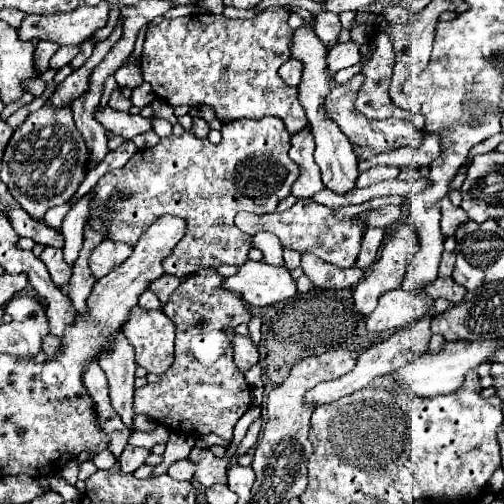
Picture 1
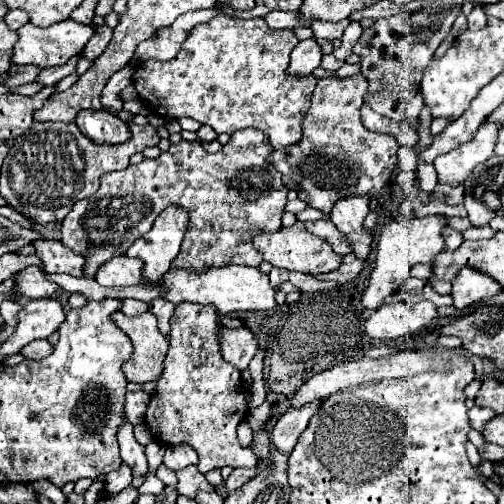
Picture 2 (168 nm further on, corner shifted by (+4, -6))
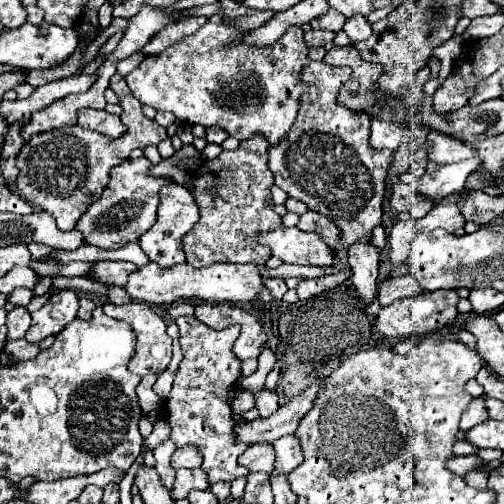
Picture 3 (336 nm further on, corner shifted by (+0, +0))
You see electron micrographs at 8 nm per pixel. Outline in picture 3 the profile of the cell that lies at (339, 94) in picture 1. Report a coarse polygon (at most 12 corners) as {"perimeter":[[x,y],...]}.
{"perimeter":[[309,61],[296,122],[268,150],[276,186],[342,230],[348,246],[380,224],[390,154],[370,118],[338,104],[350,68]]}

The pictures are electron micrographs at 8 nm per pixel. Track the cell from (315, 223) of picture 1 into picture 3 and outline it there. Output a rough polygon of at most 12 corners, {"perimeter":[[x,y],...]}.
{"perimeter":[[280,226],[258,234],[286,264],[330,266],[332,250],[314,234]]}

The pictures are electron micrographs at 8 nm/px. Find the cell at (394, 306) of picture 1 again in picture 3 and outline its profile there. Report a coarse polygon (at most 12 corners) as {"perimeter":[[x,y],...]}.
{"perimeter":[[434,290],[384,306],[376,330],[406,338],[456,318],[458,294]]}

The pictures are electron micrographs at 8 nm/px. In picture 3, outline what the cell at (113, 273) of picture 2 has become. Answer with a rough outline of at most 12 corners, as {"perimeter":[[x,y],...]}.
{"perimeter":[[148,262],[126,292],[146,304],[258,300],[258,264]]}

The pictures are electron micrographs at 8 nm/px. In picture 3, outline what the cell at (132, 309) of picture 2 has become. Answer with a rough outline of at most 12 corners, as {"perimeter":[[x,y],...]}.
{"perimeter":[[108,286],[112,304],[128,304],[132,298],[120,286]]}

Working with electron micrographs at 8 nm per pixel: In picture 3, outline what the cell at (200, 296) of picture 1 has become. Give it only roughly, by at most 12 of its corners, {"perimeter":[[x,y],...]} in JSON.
{"perimeter":[[180,316],[184,358],[162,414],[210,484],[248,476],[228,392],[240,326]]}

